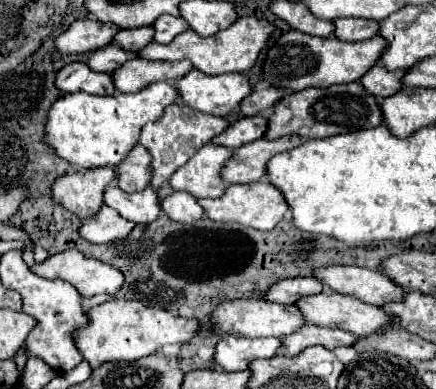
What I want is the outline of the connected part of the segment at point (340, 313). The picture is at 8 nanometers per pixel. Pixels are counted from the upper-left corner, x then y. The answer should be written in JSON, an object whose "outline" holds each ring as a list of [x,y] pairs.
{"outline":[[[321,292],[321,294],[307,296],[307,298],[299,298],[299,302],[295,306],[299,306],[299,312],[303,314],[303,318],[307,318],[307,324],[325,326],[325,328],[339,328],[339,330],[347,330],[355,336],[367,336],[367,334],[373,334],[375,330],[379,330],[381,326],[391,324],[389,316],[379,306],[371,306],[371,304],[365,304],[357,298],[343,296],[337,292],[329,292],[329,294]]]}

